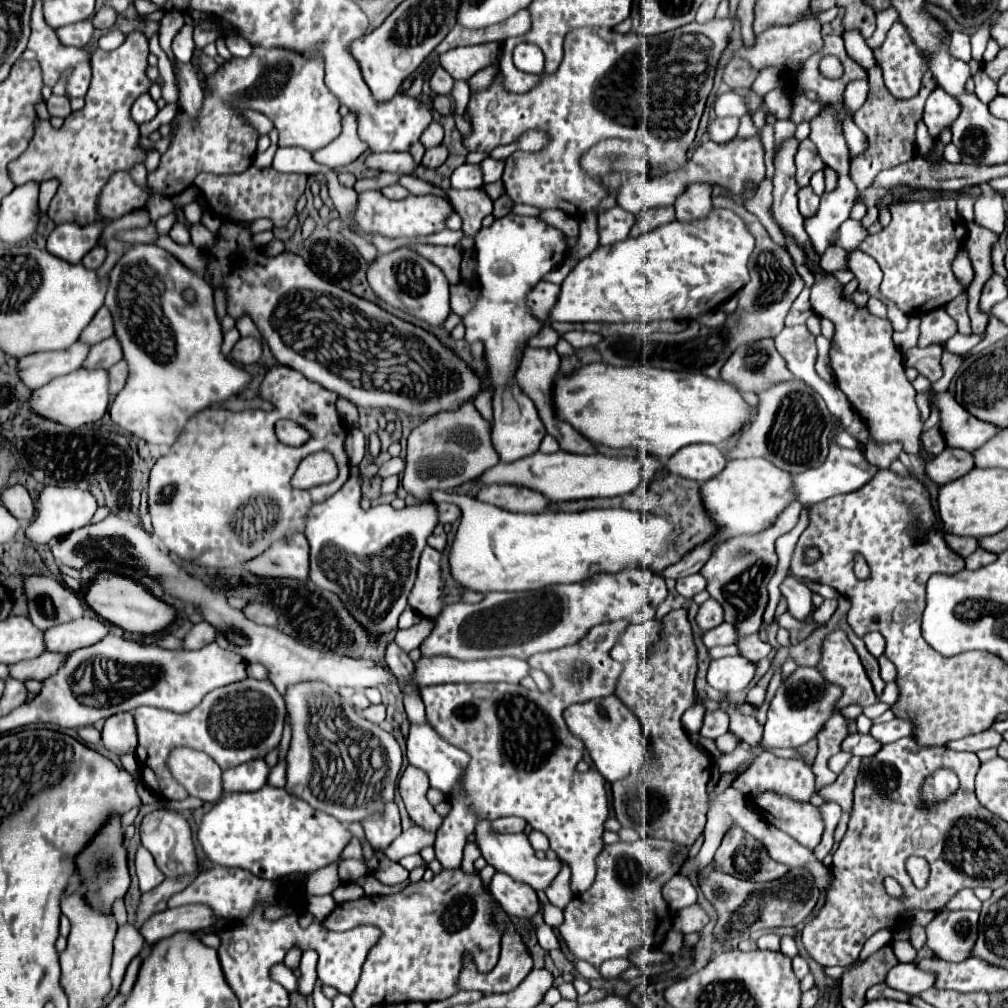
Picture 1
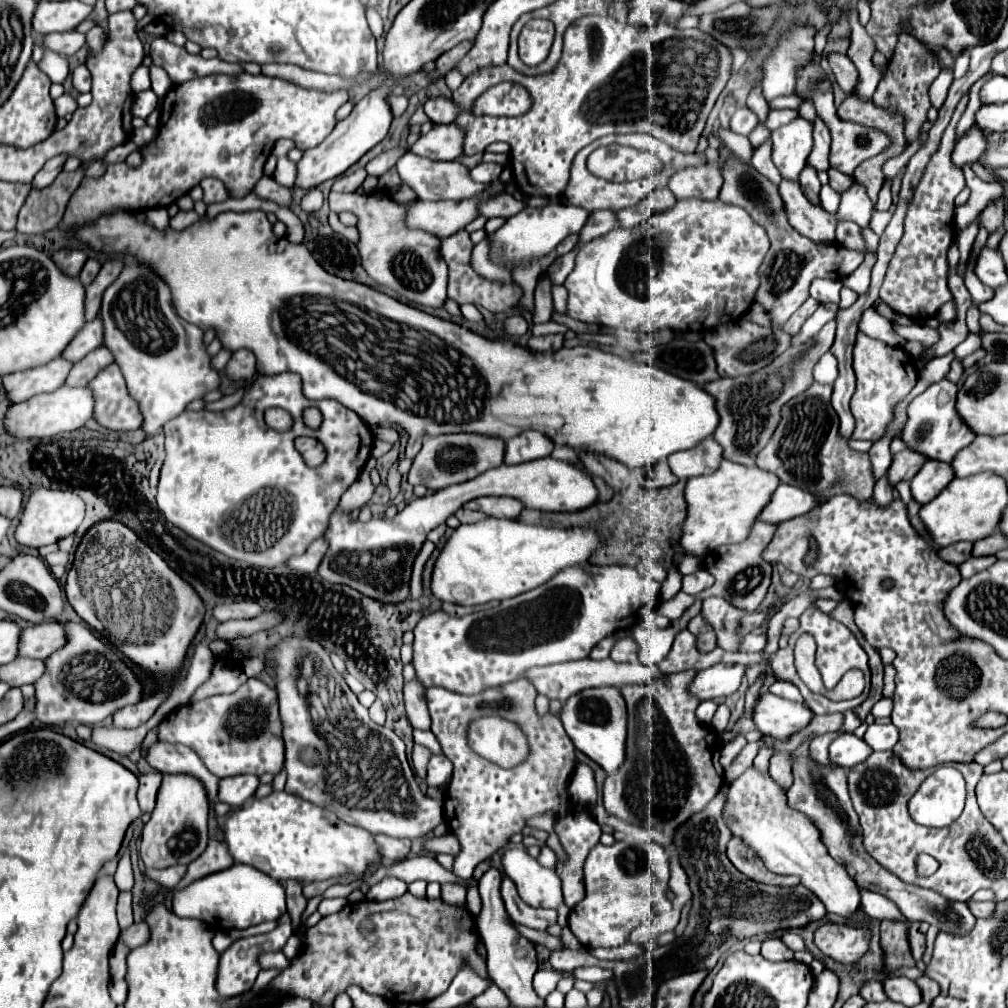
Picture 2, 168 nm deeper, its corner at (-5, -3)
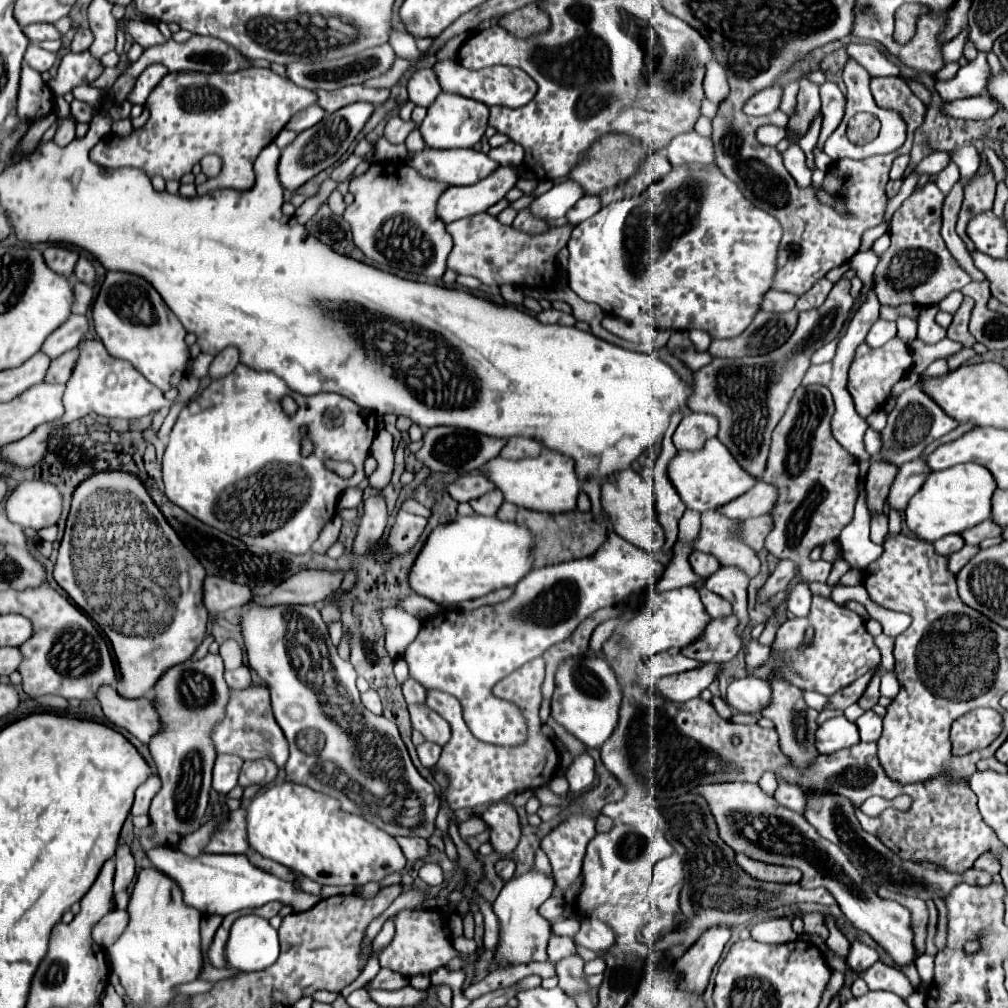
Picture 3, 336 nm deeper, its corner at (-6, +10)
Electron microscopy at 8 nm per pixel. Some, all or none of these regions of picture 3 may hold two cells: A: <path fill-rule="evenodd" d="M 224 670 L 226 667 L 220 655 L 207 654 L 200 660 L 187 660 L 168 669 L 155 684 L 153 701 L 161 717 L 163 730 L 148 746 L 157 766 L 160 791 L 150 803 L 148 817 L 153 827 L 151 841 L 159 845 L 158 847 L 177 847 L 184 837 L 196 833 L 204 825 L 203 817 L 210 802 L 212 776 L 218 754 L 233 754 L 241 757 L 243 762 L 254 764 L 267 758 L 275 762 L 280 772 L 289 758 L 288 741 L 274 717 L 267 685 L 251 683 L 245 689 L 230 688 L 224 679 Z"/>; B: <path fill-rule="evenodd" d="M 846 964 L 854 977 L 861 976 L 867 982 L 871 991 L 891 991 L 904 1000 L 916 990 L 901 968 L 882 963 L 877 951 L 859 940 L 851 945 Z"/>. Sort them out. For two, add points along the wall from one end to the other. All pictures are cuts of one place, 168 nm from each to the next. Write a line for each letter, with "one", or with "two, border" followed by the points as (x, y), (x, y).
A: two, border (230, 688), (227, 693), (223, 715), (212, 725), (209, 732), (209, 737), (217, 754)
B: two, border (880, 960), (877, 960), (865, 972), (854, 973)

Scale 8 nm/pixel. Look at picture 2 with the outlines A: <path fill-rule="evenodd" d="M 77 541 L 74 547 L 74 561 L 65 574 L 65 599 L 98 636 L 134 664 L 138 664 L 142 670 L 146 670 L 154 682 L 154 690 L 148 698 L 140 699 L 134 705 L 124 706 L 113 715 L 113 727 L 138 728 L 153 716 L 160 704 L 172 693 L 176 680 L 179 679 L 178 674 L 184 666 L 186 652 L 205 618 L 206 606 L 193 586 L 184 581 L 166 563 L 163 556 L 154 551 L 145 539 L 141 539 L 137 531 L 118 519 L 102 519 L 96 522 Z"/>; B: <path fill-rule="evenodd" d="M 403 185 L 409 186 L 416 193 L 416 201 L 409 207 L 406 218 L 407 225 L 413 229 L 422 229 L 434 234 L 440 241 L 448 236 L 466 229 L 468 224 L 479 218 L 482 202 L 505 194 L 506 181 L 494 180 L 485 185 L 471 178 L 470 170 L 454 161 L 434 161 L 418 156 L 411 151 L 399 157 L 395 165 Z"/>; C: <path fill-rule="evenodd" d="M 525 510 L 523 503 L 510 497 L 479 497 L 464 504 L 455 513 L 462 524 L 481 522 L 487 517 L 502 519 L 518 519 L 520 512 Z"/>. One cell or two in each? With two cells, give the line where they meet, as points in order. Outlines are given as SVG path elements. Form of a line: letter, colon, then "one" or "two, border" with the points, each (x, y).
A: one
B: two, border (487, 185), (482, 191), (464, 199), (417, 199)
C: two, border (463, 507), (483, 511), (488, 516)

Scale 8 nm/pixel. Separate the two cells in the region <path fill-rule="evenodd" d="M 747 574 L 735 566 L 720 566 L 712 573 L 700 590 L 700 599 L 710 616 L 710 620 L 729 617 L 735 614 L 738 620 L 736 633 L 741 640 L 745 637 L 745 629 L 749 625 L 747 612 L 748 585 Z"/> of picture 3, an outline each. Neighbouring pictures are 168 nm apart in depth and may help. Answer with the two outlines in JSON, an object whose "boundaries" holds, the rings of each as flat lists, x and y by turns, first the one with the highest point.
{"boundaries":[[[720,566,716,573,712,573,705,583,705,588,719,595,732,605,732,614,738,620,736,633,741,640,745,637,745,629,749,625,747,612,748,585,747,574,735,566]],[[701,588,700,599,710,616,710,620,729,617,732,614,732,605,709,589]]]}

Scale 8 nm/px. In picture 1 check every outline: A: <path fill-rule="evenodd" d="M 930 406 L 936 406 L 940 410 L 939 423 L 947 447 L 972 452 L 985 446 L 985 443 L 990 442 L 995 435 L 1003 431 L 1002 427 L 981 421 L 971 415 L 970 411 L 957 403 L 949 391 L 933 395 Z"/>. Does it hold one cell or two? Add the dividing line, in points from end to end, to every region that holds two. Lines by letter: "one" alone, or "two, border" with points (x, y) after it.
A: one

